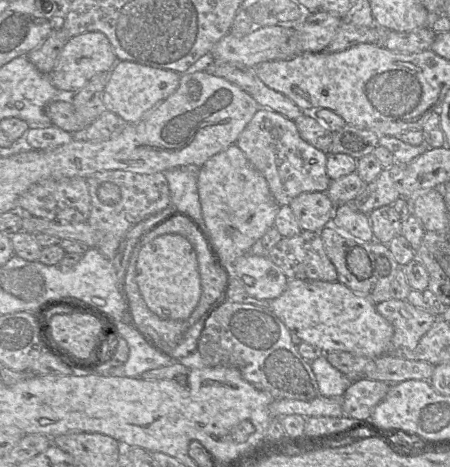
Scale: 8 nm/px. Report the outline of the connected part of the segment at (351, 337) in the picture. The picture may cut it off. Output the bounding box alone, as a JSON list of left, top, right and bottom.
[269,279,393,358]

